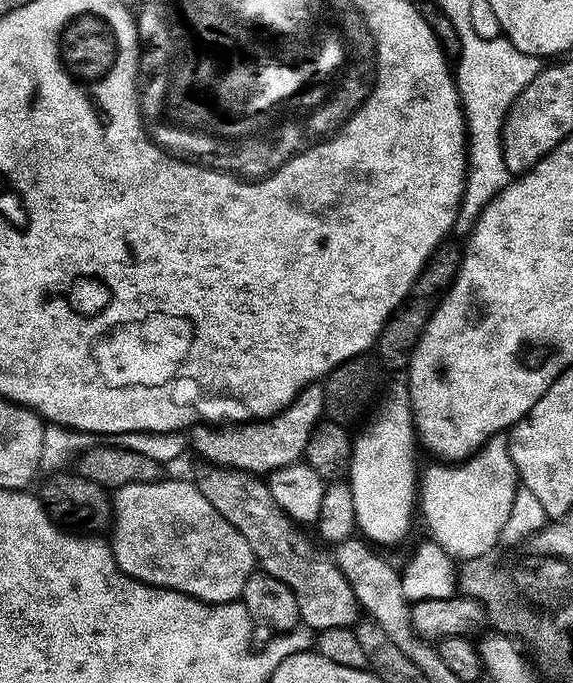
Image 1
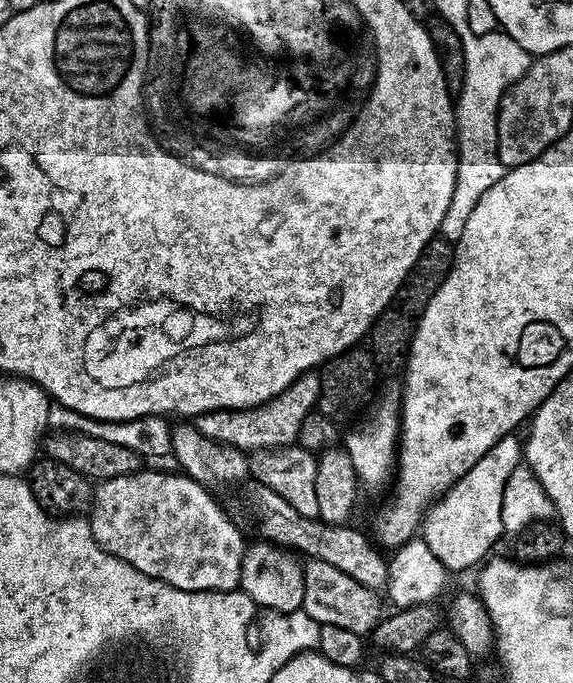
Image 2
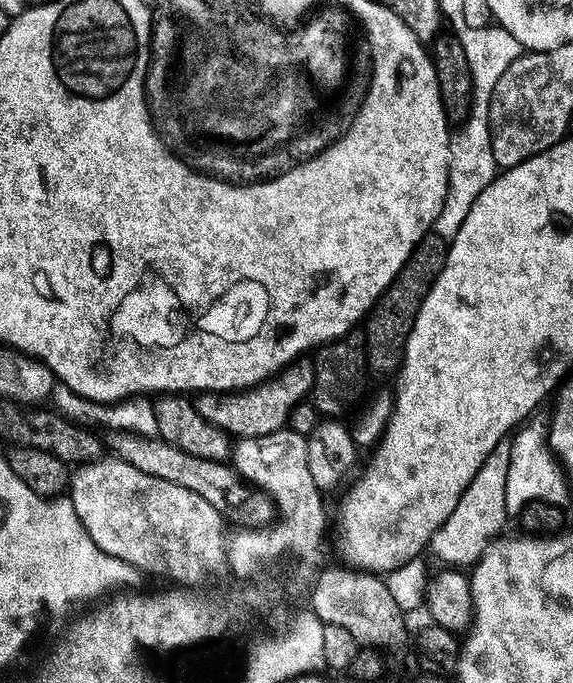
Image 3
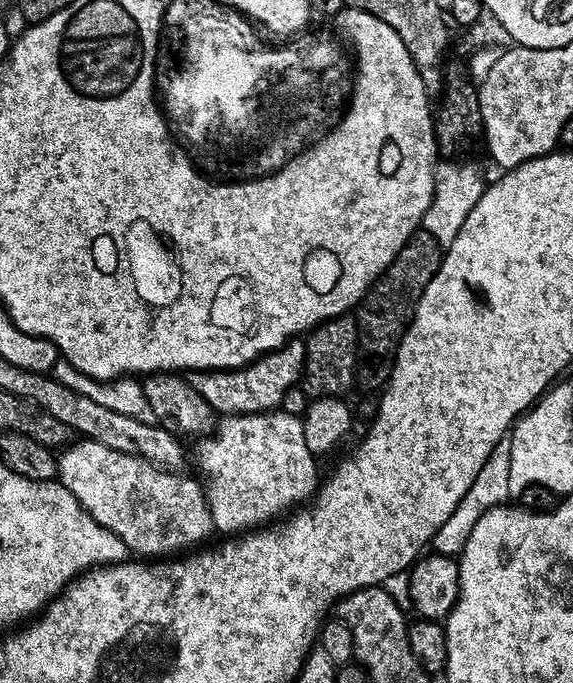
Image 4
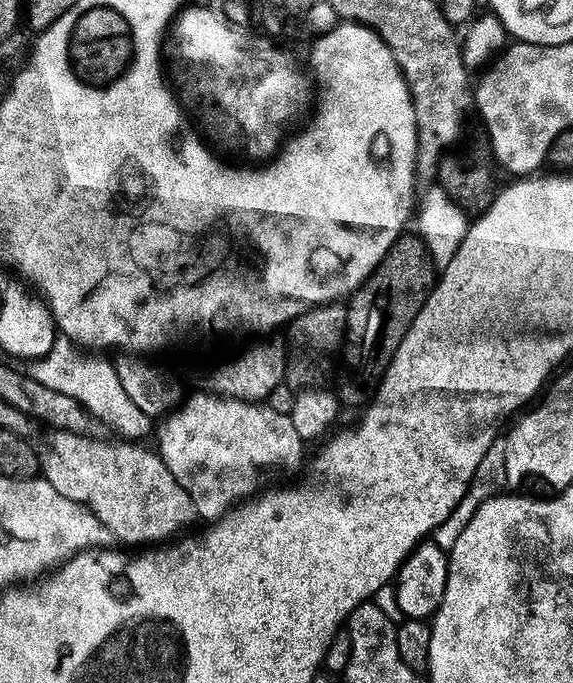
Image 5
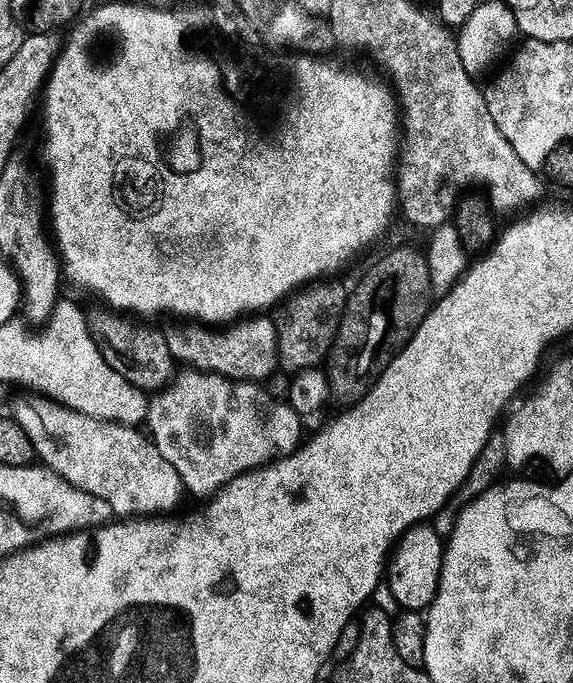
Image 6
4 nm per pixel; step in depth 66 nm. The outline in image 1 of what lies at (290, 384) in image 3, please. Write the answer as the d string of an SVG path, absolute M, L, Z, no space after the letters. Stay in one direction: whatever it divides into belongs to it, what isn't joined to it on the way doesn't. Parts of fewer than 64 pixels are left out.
M313 382L311 384L307 384L306 387L304 387L303 390L301 390L301 392L292 399L290 406L286 406L284 409L282 409L277 416L269 416L267 420L253 420L251 422L224 422L221 424L216 422L201 422L199 424L192 425L190 429L190 448L192 452L193 450L196 451L197 454L204 459L201 461L207 462L209 465L219 466L222 468L236 468L239 472L267 474L278 468L284 468L287 464L295 464L301 459L301 457L303 457L304 451L306 450L306 442L310 438L310 434L314 430L314 426L320 423L324 415L324 386L323 383Z

